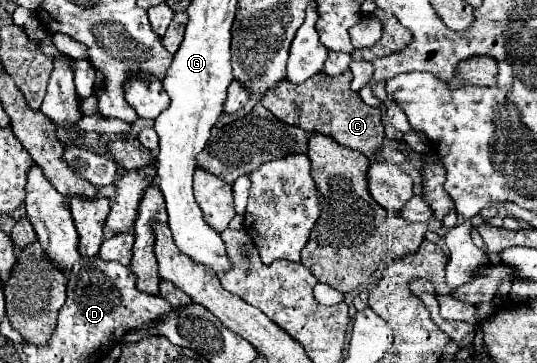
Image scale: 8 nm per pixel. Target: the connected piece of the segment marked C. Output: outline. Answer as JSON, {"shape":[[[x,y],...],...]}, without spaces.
{"shape":[[[350,70],[342,72],[340,76],[314,74],[302,84],[280,80],[274,88],[270,88],[262,96],[260,102],[278,120],[298,126],[306,132],[320,132],[320,134],[332,136],[338,144],[346,148],[354,148],[372,160],[384,142],[384,126],[380,120],[380,108],[372,108],[364,104],[362,98],[350,90],[350,82],[352,82]]]}

